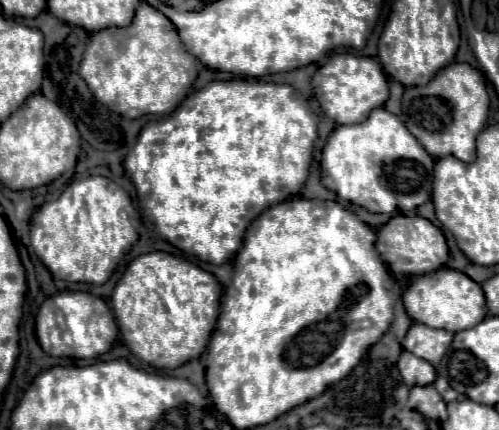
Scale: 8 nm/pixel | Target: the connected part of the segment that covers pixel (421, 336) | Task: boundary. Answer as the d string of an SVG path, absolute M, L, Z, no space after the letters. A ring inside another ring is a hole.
M413 323L401 345L403 345L403 349L411 351L413 355L429 361L431 365L437 365L441 361L441 357L445 355L451 339L453 339L453 333L449 333L449 331Z

